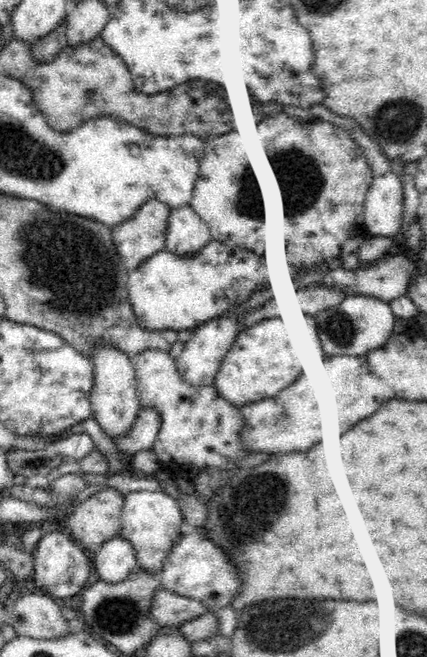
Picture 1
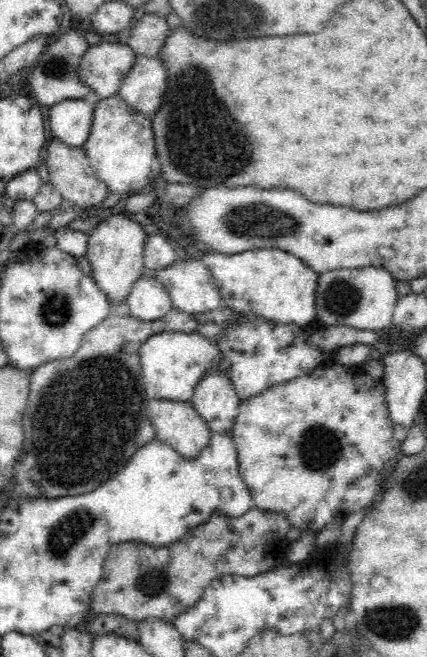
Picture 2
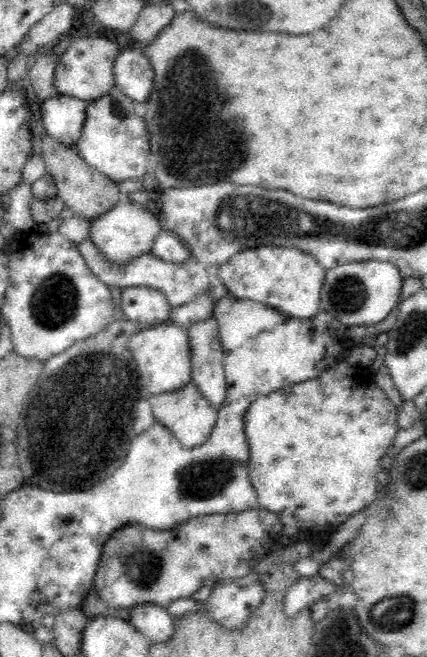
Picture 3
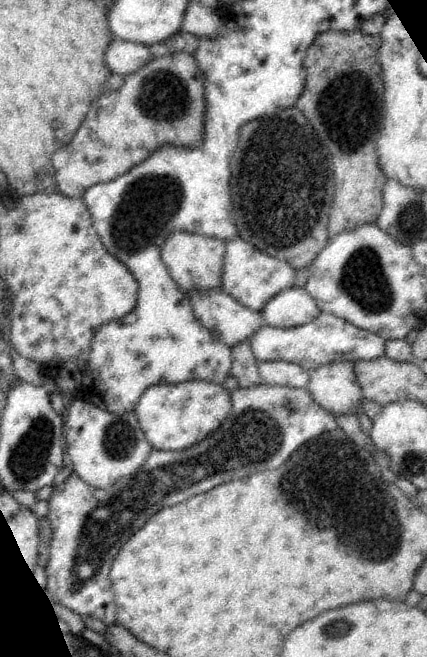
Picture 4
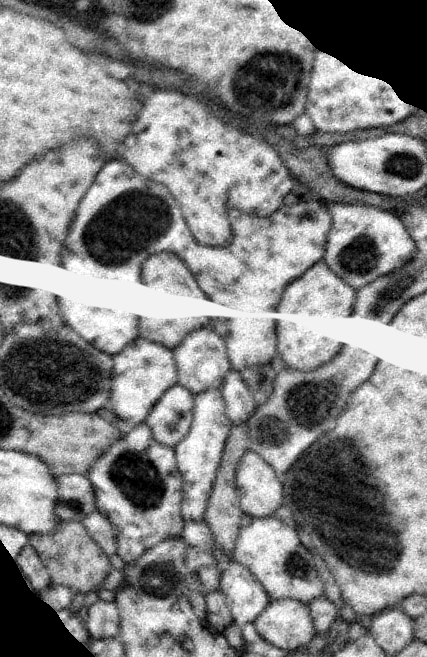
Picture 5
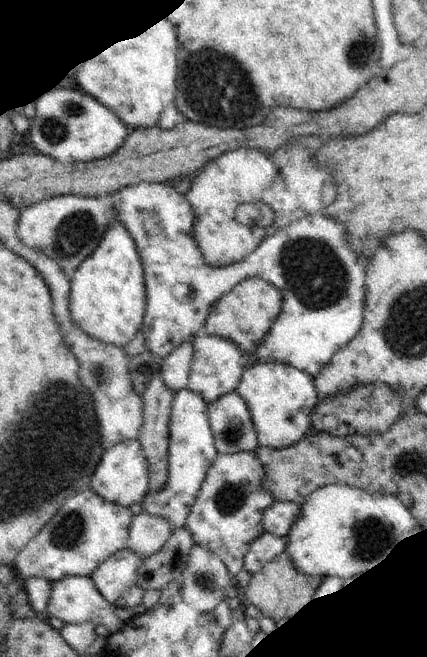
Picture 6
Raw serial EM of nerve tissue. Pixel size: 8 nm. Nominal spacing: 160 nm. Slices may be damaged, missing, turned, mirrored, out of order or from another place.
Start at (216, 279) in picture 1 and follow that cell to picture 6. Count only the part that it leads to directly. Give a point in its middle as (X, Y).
(280, 397)

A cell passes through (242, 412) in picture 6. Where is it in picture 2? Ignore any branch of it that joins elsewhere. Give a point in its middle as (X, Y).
(149, 300)

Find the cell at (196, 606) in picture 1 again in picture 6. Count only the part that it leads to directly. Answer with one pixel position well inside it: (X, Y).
(75, 598)

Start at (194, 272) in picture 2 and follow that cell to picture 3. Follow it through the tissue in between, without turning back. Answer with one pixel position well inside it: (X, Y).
(181, 283)

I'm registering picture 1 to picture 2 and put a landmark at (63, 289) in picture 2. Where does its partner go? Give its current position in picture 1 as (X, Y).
(68, 402)

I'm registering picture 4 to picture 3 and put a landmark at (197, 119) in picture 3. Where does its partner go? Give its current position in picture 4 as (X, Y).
(338, 498)

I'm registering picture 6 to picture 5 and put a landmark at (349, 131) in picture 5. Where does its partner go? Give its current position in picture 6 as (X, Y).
(131, 110)

